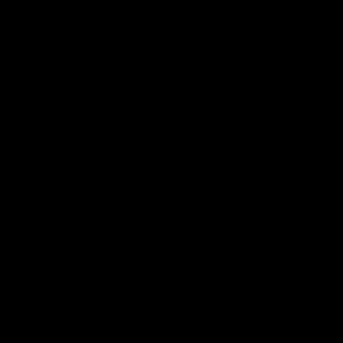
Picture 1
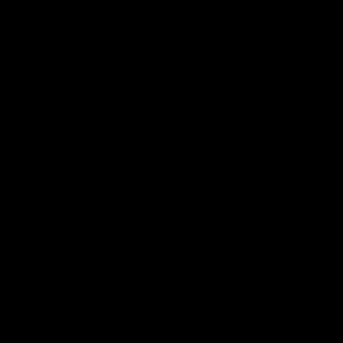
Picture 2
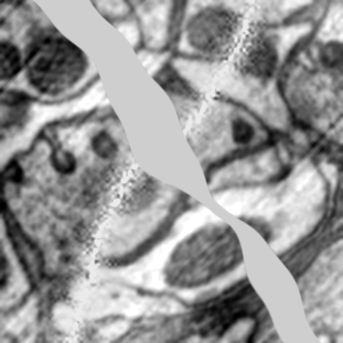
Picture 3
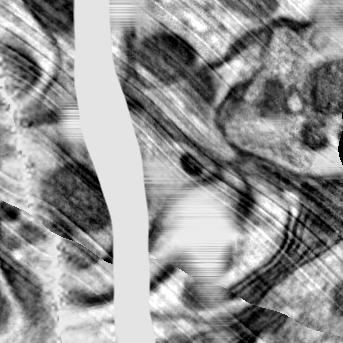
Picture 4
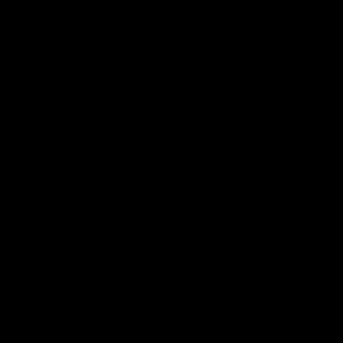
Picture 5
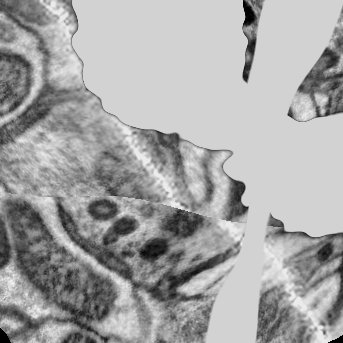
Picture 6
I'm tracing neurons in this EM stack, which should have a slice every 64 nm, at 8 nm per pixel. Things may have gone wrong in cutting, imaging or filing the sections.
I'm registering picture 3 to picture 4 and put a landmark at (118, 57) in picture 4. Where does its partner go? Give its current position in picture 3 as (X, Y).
(163, 37)

